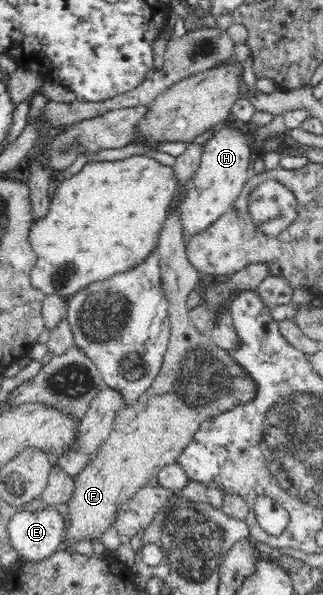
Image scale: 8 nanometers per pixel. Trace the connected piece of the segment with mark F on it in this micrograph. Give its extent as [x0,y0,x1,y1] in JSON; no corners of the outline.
[62,144,255,552]

